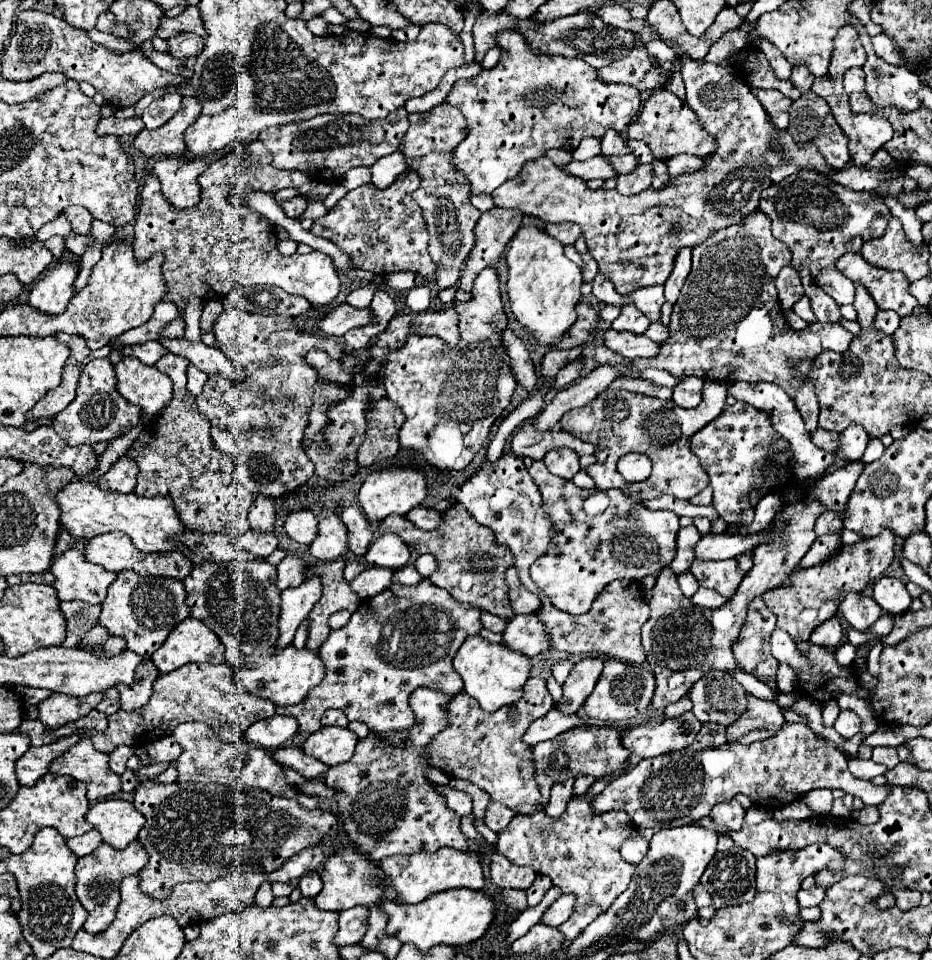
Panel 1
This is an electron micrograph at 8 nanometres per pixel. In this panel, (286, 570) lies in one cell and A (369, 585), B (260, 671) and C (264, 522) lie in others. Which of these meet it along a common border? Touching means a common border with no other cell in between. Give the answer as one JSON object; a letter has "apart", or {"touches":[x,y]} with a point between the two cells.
{"A":"apart","B":{"touches":[275,580]},"C":"apart"}

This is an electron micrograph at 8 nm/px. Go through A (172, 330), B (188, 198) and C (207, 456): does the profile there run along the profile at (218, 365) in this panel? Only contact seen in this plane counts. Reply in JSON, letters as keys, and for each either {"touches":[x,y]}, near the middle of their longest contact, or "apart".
{"A":{"touches":[171,338]},"B":"apart","C":{"touches":[179,356]}}

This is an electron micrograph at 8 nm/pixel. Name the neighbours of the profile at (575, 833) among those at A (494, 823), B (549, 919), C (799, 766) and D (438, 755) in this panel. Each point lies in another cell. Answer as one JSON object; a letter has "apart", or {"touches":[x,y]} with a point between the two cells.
{"A":{"touches":[507,824]},"B":{"touches":[571,908]},"C":{"touches":[611,810]},"D":{"touches":[527,813]}}

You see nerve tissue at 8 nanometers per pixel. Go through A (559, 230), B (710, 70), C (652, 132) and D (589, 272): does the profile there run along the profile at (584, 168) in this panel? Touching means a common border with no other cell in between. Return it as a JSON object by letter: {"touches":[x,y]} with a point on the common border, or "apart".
{"A":"apart","B":{"touches":[575,174]},"C":"apart","D":"apart"}

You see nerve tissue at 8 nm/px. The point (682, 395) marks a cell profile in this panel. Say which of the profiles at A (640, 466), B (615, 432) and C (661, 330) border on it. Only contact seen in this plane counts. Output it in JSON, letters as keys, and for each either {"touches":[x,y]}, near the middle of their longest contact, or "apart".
{"A":"apart","B":{"touches":[695,406]},"C":"apart"}

